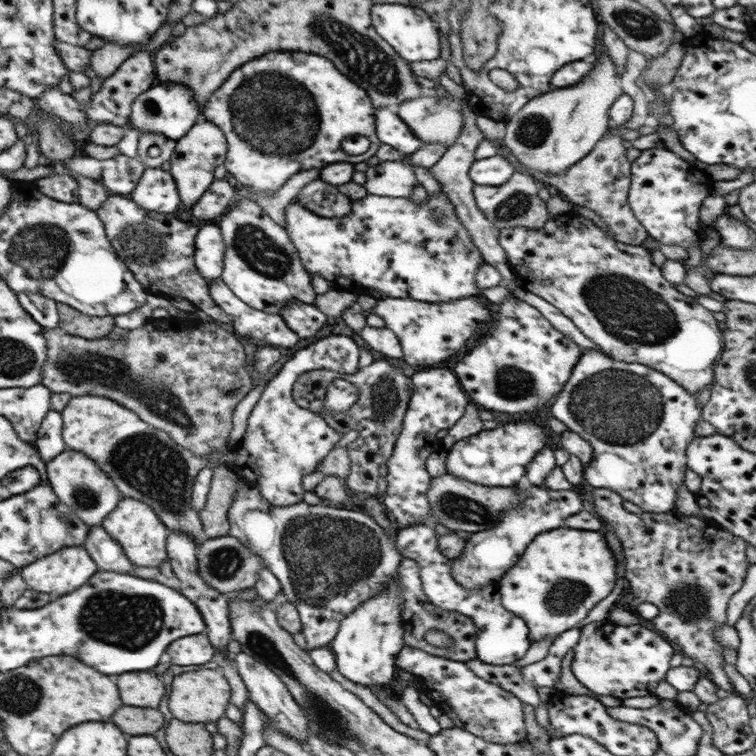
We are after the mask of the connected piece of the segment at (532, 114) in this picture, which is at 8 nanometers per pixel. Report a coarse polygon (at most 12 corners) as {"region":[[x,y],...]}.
{"region":[[601,39],[580,82],[530,99],[503,143],[565,173],[609,130],[623,90]]}

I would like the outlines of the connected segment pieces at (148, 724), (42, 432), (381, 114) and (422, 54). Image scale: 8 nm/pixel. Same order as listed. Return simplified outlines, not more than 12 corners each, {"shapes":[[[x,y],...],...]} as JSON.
{"shapes":[[[122,706],[112,722],[130,736],[162,728],[160,710]],[[51,408],[41,422],[35,446],[45,462],[67,449],[63,418]],[[392,106],[376,112],[380,142],[408,156],[424,146]],[[375,4],[376,32],[404,60],[440,57],[438,26],[416,4]]]}

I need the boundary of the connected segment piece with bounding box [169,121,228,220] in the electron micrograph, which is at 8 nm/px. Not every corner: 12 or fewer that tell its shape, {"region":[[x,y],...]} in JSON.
{"region":[[197,122],[176,141],[169,161],[181,200],[190,217],[225,163],[225,134]]}

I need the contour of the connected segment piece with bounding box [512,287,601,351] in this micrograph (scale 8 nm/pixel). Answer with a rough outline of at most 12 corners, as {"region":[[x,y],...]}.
{"region":[[519,287],[512,296],[529,302],[582,350],[598,349],[592,340],[547,300]]}

